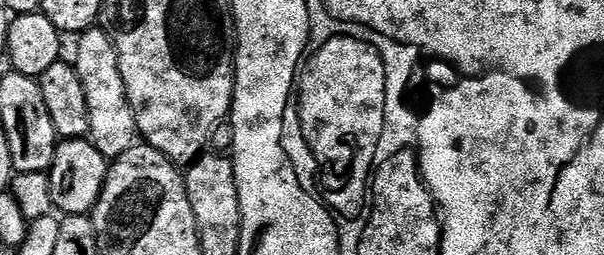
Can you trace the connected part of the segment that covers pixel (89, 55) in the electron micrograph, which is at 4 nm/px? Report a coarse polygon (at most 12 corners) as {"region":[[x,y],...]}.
{"region":[[102,27],[74,38],[86,136],[102,157],[133,144],[135,113]]}

